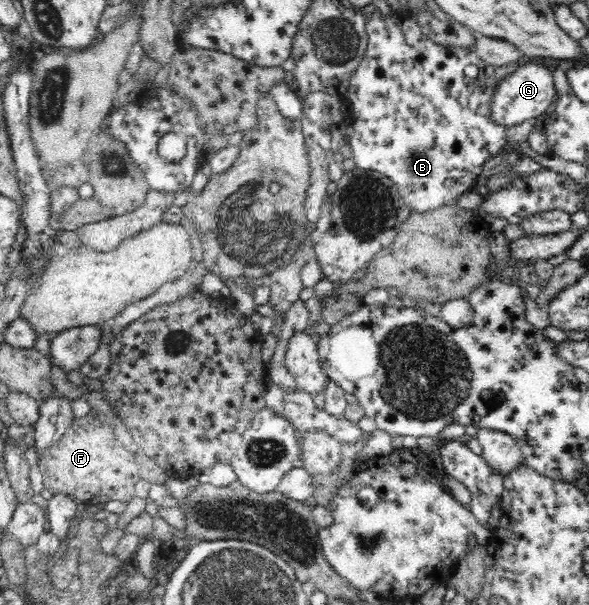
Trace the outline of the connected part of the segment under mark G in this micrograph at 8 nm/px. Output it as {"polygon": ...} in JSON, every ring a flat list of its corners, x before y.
{"polygon":[[522,61,510,75,497,79,490,97,490,120,501,126,515,126,524,123,530,117,549,113,551,105,555,102,556,89,550,69,533,63,524,65]]}

